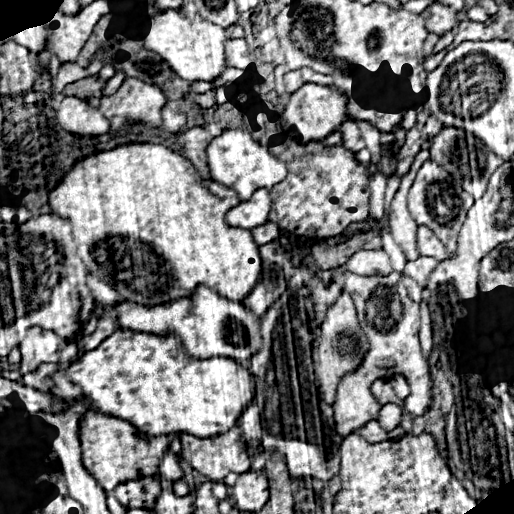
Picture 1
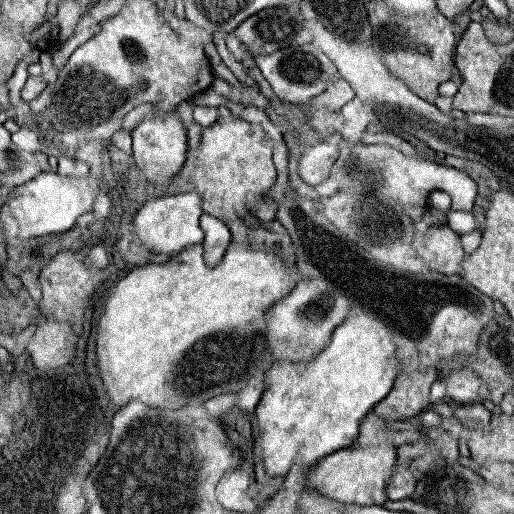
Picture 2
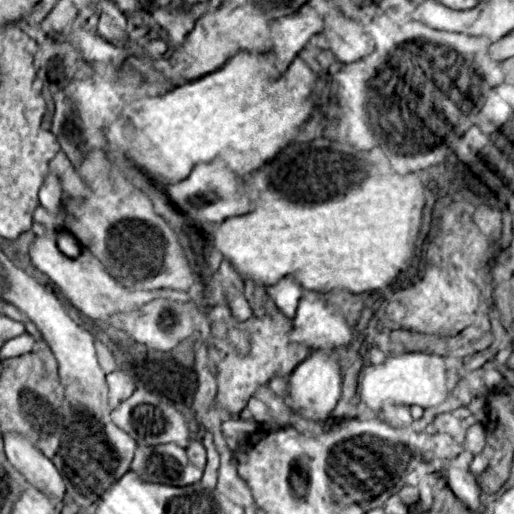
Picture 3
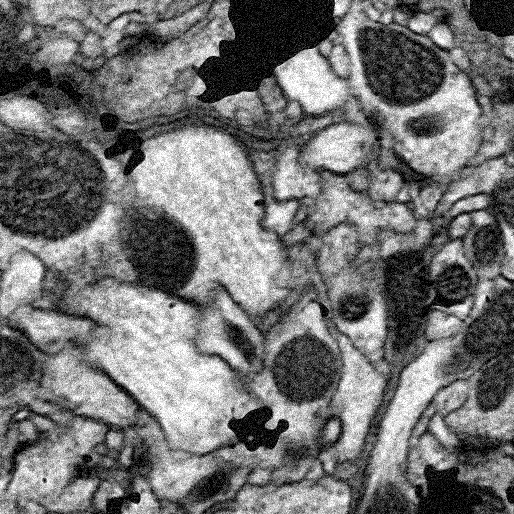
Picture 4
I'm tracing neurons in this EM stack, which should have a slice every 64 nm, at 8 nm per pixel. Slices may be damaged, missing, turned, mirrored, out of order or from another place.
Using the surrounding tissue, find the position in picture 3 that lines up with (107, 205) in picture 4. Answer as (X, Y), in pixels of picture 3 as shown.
(370, 146)

